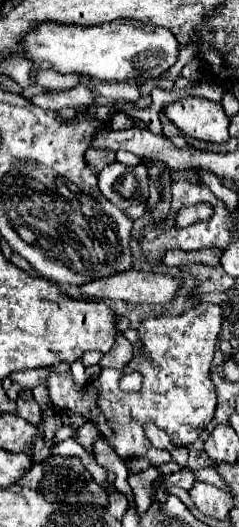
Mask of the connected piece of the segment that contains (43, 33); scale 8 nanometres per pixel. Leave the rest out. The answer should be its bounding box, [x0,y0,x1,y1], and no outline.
[24,19,180,81]

